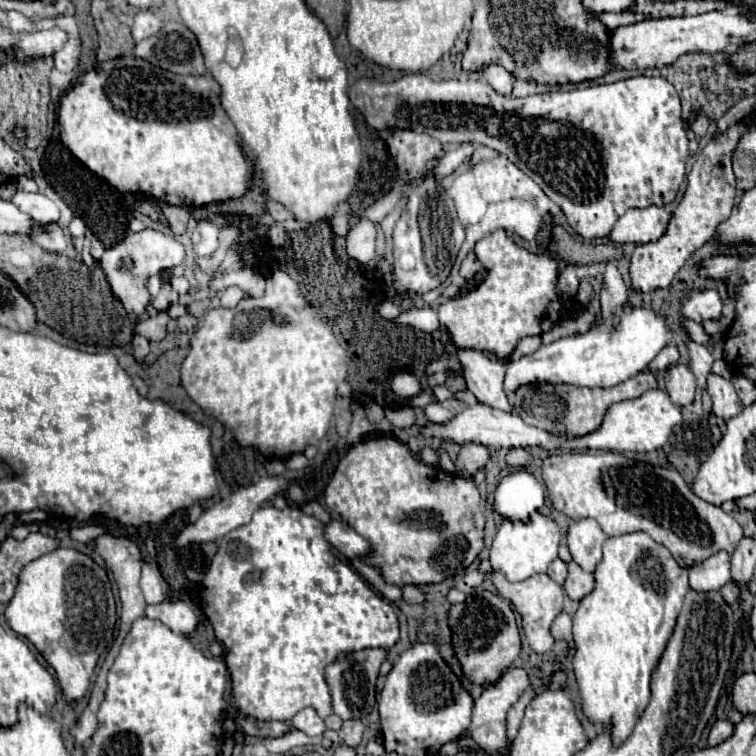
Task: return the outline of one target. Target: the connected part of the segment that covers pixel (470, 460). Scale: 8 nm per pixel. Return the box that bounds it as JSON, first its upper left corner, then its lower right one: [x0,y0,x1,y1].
[456,443,490,475]

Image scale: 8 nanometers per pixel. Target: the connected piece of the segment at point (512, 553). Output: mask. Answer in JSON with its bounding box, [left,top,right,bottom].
[490,513,560,581]

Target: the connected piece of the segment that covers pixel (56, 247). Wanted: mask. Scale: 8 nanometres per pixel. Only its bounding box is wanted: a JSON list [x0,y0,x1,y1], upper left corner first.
[30,223,68,253]

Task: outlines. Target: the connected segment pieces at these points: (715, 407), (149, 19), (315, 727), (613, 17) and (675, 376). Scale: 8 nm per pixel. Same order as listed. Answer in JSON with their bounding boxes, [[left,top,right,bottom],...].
[[706,373,742,419],[132,11,162,41],[292,707,326,735],[596,13,646,29],[666,365,696,407]]

